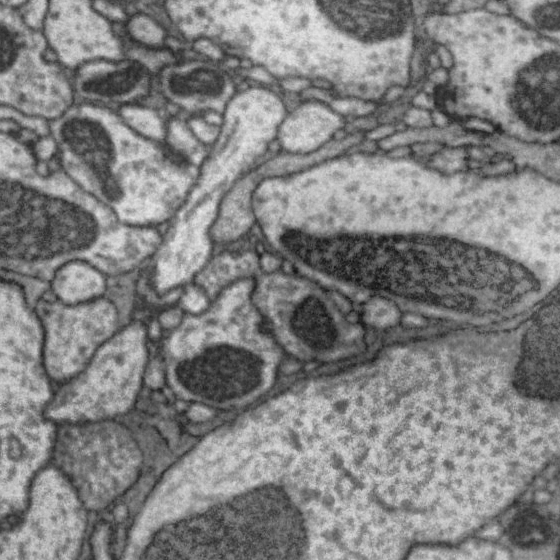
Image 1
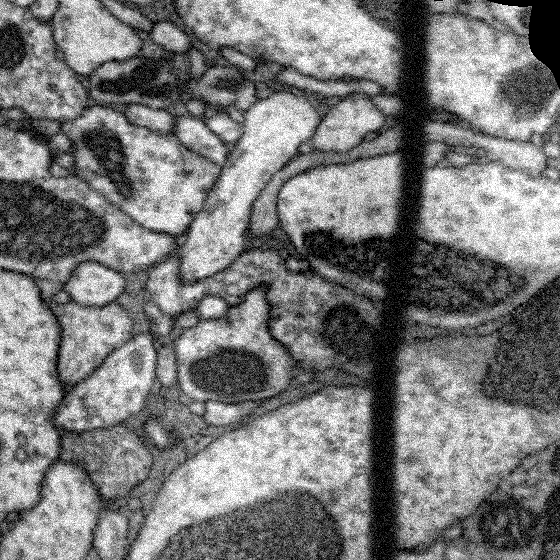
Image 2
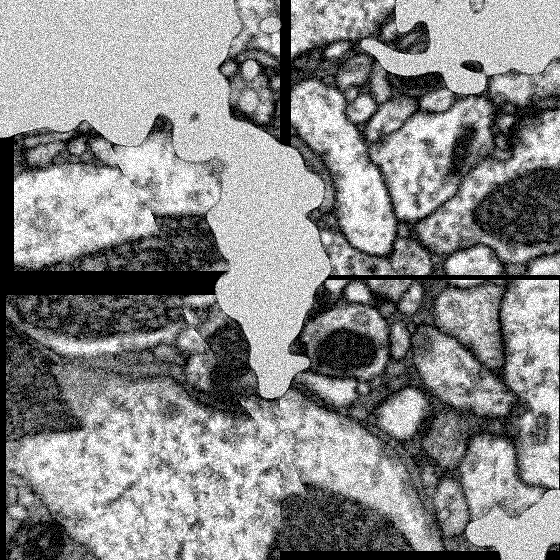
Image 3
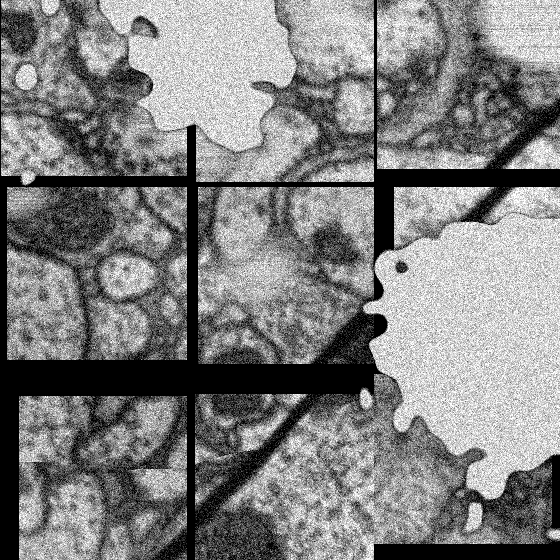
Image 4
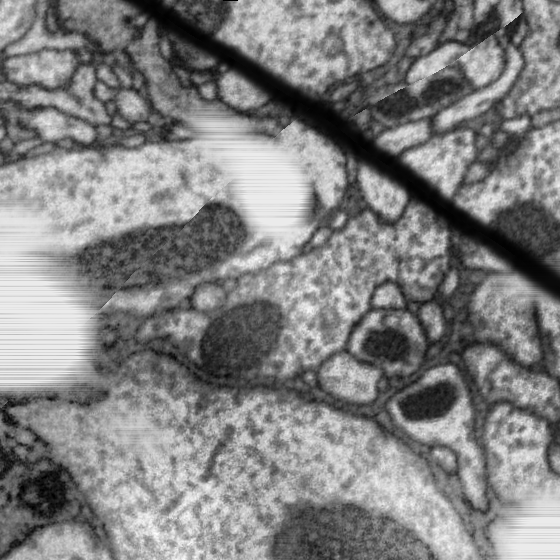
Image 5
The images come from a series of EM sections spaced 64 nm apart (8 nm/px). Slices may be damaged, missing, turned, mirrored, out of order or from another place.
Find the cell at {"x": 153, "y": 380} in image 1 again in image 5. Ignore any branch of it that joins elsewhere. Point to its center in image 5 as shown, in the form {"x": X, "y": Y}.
{"x": 431, "y": 314}

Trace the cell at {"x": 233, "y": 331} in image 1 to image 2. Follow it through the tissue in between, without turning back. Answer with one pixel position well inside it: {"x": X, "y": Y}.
{"x": 229, "y": 360}

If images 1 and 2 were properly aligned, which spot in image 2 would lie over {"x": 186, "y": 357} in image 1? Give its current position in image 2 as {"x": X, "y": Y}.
{"x": 199, "y": 358}

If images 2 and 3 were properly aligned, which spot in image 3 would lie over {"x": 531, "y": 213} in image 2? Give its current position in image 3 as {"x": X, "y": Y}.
{"x": 24, "y": 215}

